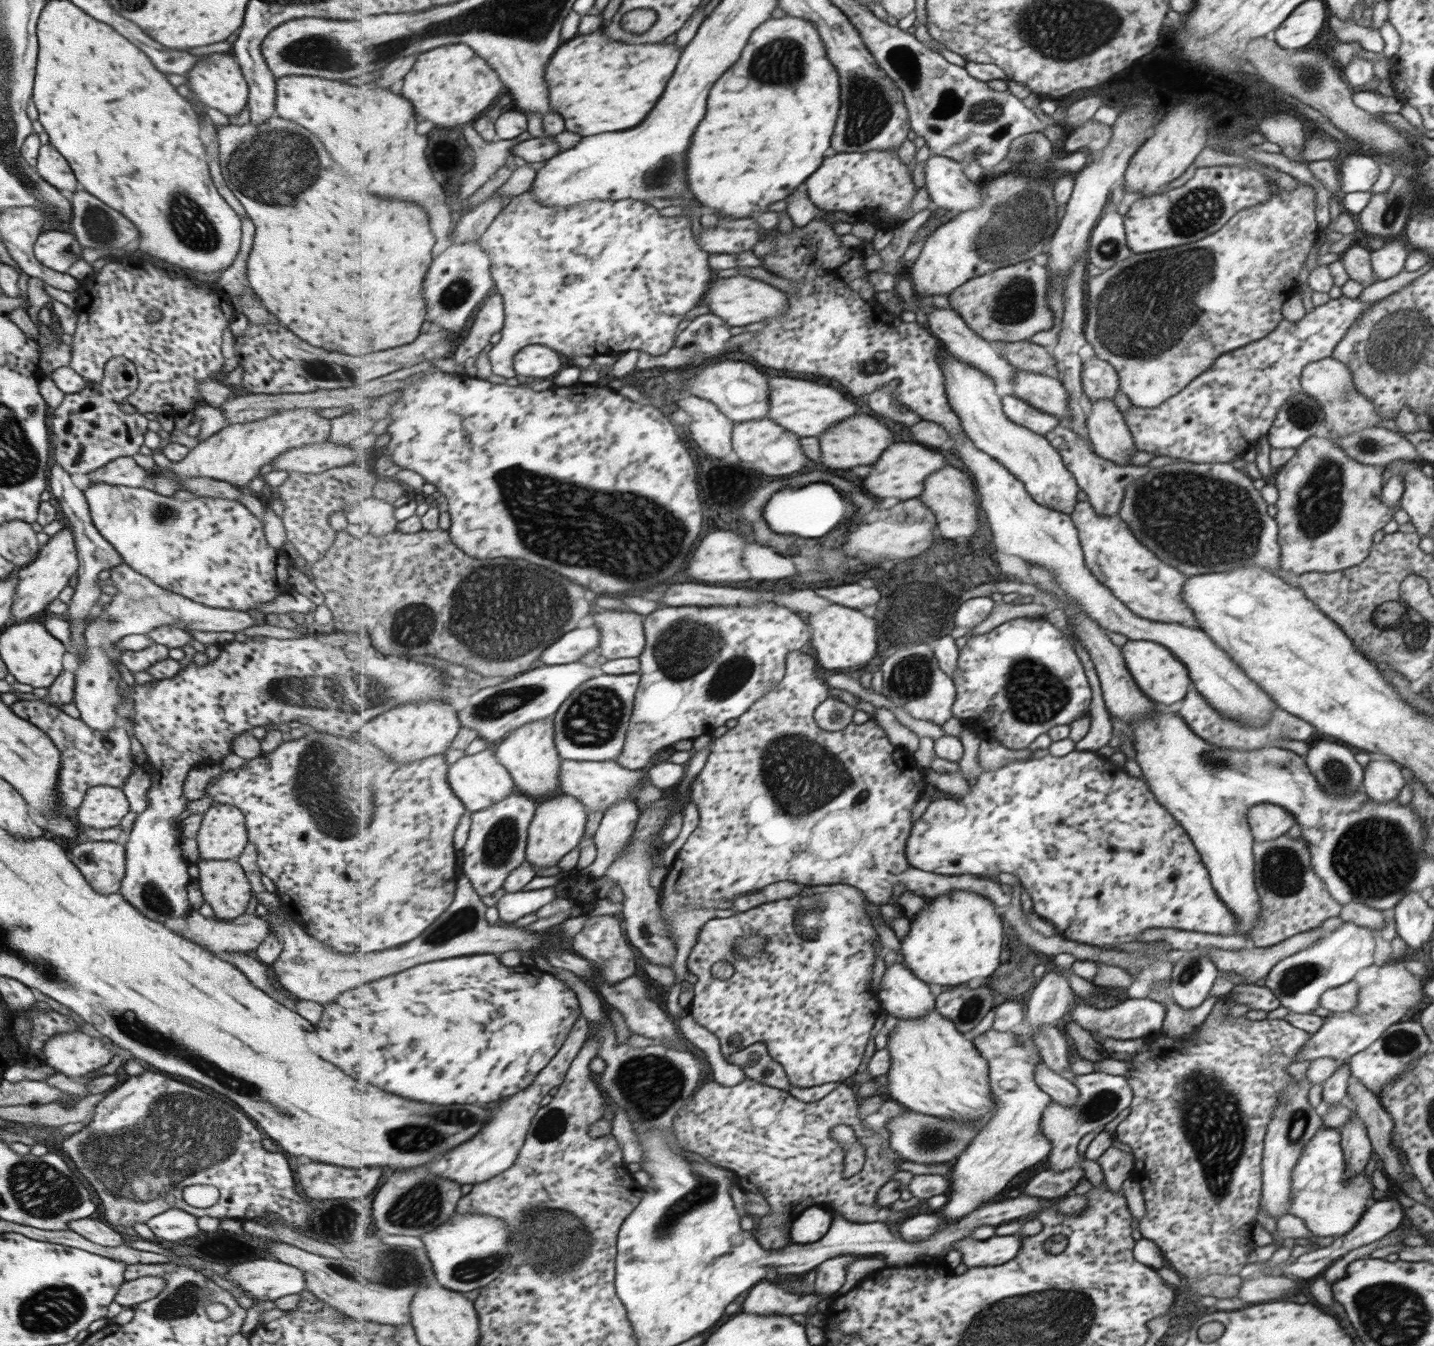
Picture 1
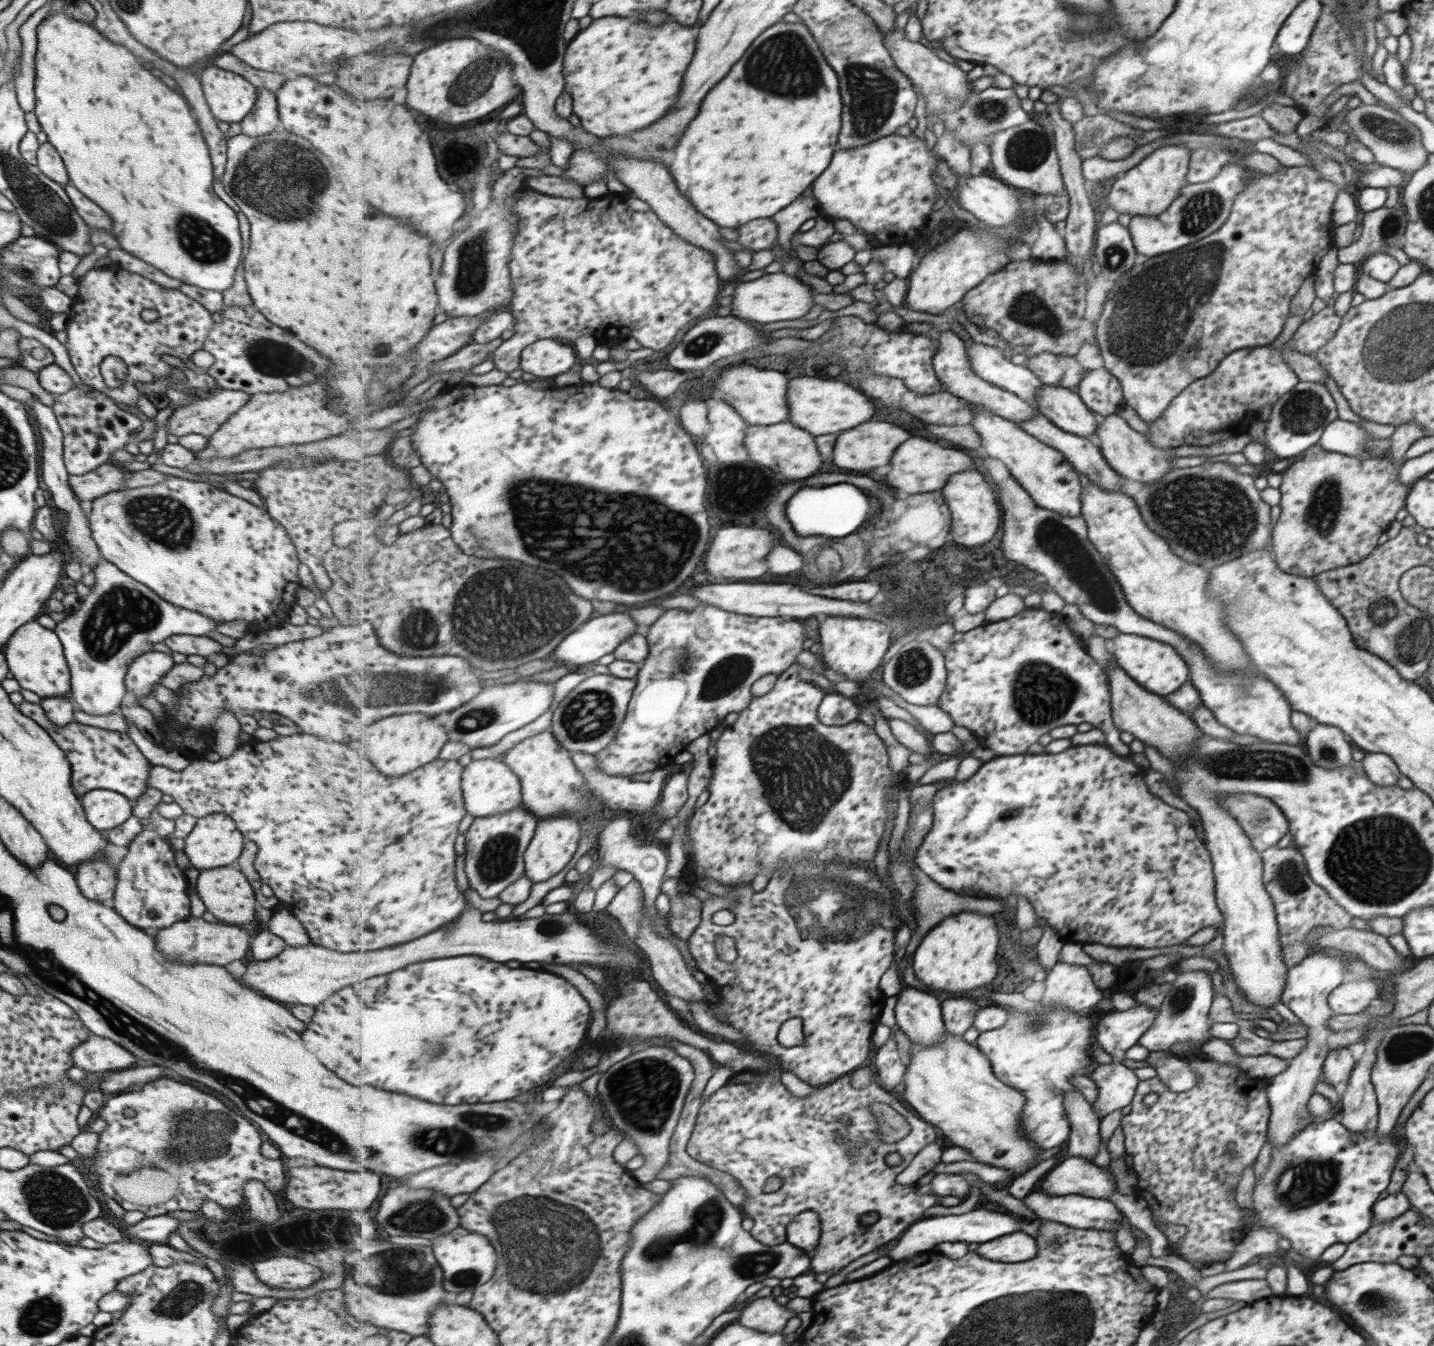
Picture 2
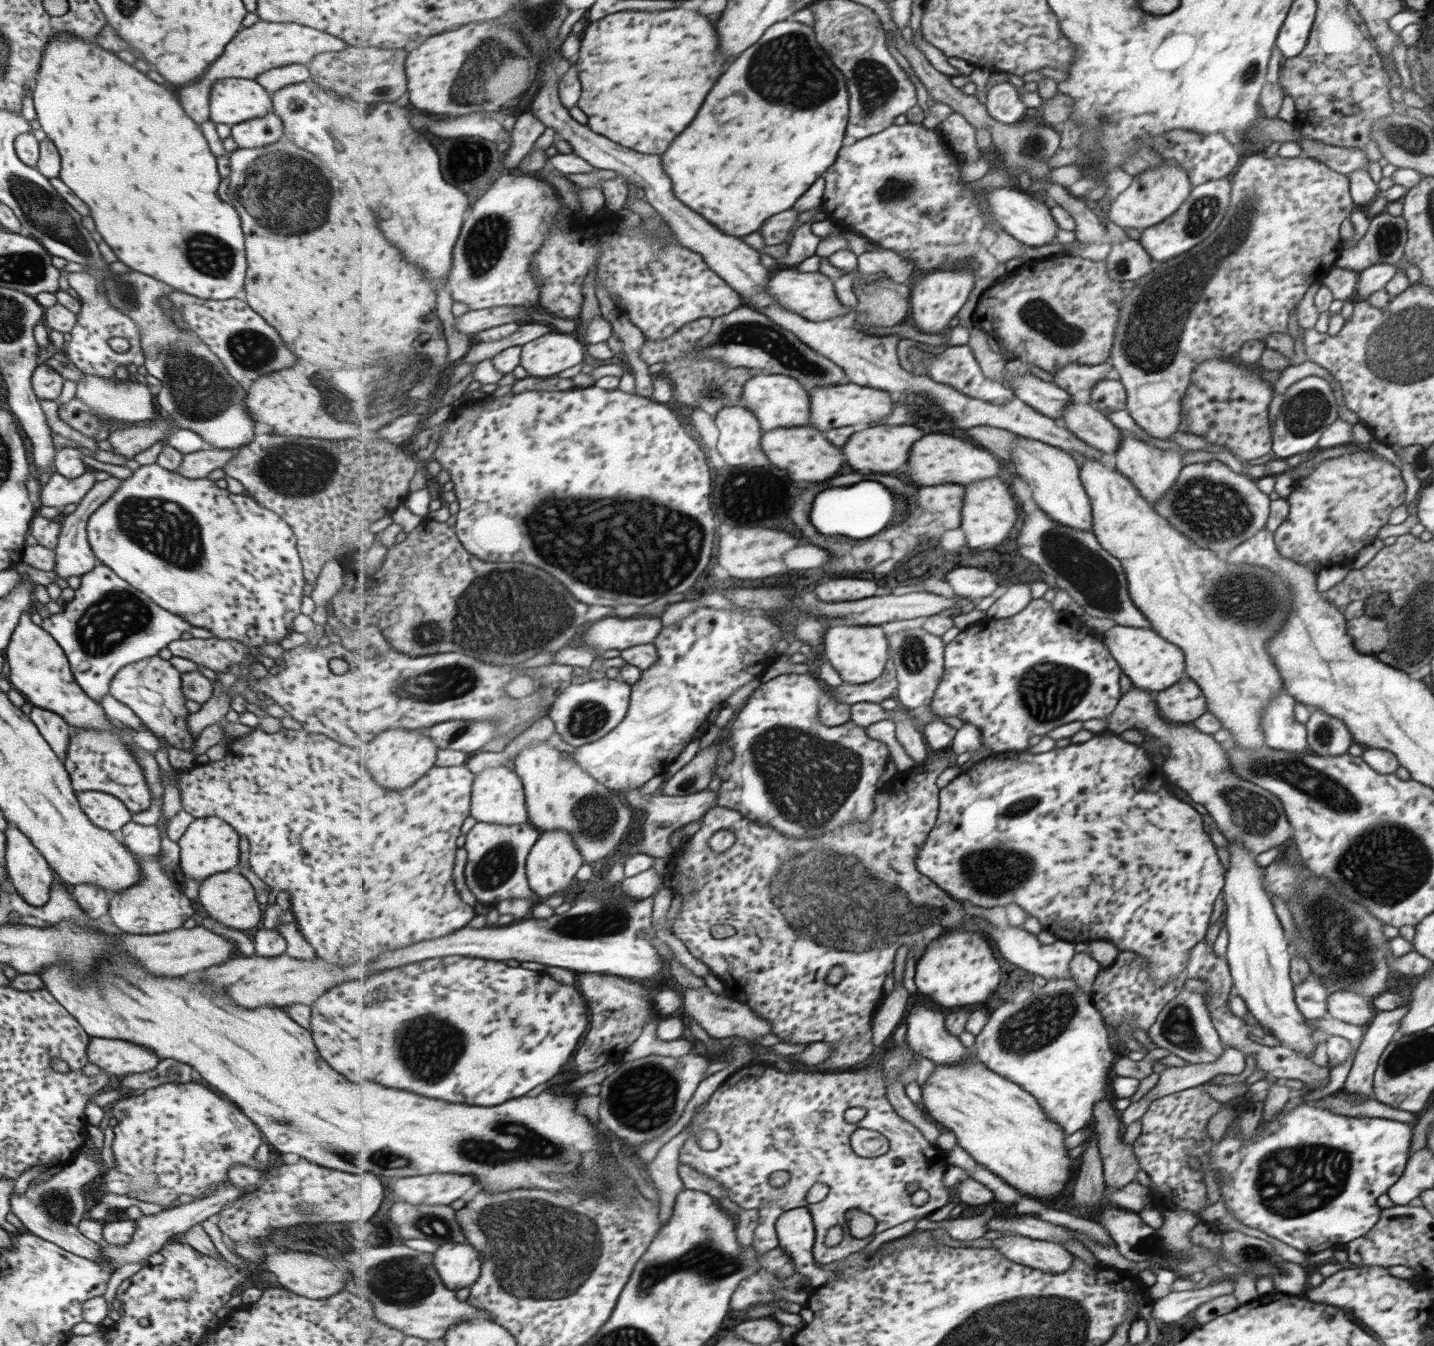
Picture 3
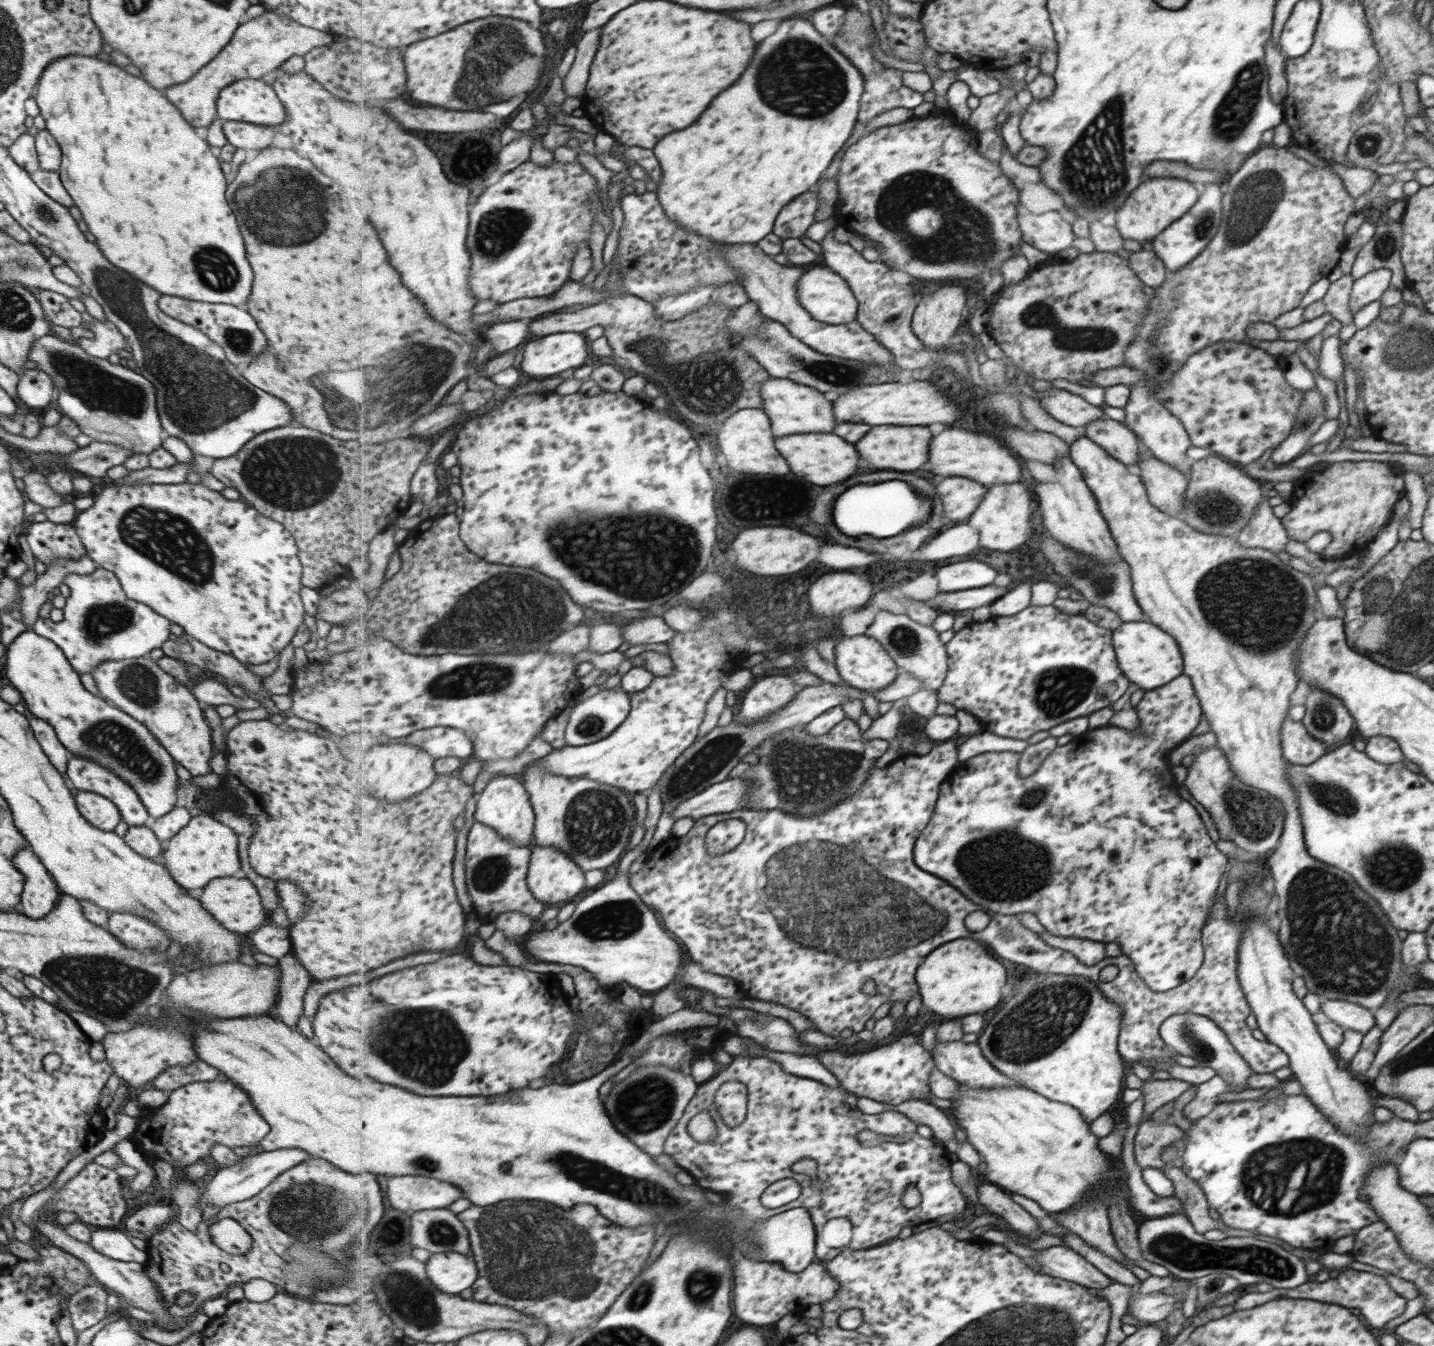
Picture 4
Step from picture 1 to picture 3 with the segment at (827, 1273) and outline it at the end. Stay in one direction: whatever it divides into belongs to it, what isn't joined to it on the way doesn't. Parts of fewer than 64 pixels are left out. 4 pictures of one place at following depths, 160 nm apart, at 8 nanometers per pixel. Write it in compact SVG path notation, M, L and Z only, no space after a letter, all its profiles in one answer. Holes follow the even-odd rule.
M757 1064L755 1067L750 1065L743 1066L731 1076L729 1076L710 1096L710 1099L706 1102L705 1108L700 1112L693 1115L691 1118L692 1123L691 1130L694 1130L694 1133L691 1137L689 1137L683 1148L680 1152L680 1160L685 1164L690 1164L693 1168L697 1170L703 1171L705 1174L708 1174L711 1178L718 1180L728 1192L728 1198L735 1202L739 1207L745 1210L759 1210L759 1224L756 1228L752 1246L756 1249L756 1251L760 1254L760 1256L767 1256L769 1252L771 1252L774 1248L780 1246L780 1239L777 1234L776 1224L779 1220L779 1217L782 1214L785 1214L785 1211L793 1210L795 1208L807 1207L811 1214L813 1215L814 1222L816 1223L816 1244L814 1249L814 1254L816 1257L816 1262L821 1264L829 1264L829 1262L837 1262L843 1261L844 1258L847 1258L849 1255L853 1253L859 1252L862 1248L865 1248L869 1242L873 1242L873 1238L876 1234L880 1232L885 1232L885 1230L889 1230L889 1228L895 1228L895 1226L899 1226L899 1224L903 1224L903 1222L907 1222L907 1220L913 1220L913 1218L926 1218L927 1215L931 1214L934 1210L939 1210L939 1208L943 1208L943 1206L947 1206L949 1202L953 1202L953 1189L949 1187L943 1186L943 1174L947 1172L948 1163L947 1156L949 1151L939 1149L936 1145L933 1145L925 1138L925 1135L919 1128L917 1128L913 1123L910 1123L906 1118L903 1118L896 1110L893 1105L891 1105L891 1101L887 1100L887 1096L885 1096L886 1092L886 1078L884 1077L884 1072L881 1067L869 1067L868 1069L863 1069L862 1071L854 1070L844 1070L842 1072L793 1072L792 1073L783 1073L780 1072L777 1068L772 1067L770 1064L760 1065ZM853 1106L861 1106L866 1109L866 1115L863 1119L861 1119L857 1123L849 1123L845 1122L845 1110L853 1110ZM860 1127L868 1128L869 1130L876 1130L877 1132L882 1132L885 1136L890 1140L890 1149L883 1155L878 1156L877 1158L863 1158L859 1156L852 1147L851 1137L853 1133L859 1129ZM706 1128L710 1128L711 1130L715 1130L719 1135L719 1140L721 1140L721 1144L717 1150L705 1150L698 1141L698 1136L696 1134L700 1134L702 1130L706 1130ZM779 1170L786 1170L789 1172L790 1179L787 1183L785 1183L782 1187L773 1187L769 1184L769 1176L773 1174L773 1172L779 1172ZM817 1182L822 1182L826 1184L829 1188L829 1192L827 1196L818 1203L809 1204L807 1202L807 1194L809 1194L809 1190L811 1190L811 1186L813 1184L817 1184ZM913 1182L918 1182L919 1186L928 1192L930 1198L928 1202L923 1206L915 1206L912 1201L912 1193L909 1192L909 1184L913 1184ZM855 1211L863 1211L869 1214L872 1214L877 1219L877 1228L875 1229L875 1233L871 1235L871 1237L867 1237L867 1239L855 1239L853 1234L849 1233L849 1229L847 1229L847 1234L845 1236L845 1240L841 1241L841 1244L837 1246L829 1246L825 1238L827 1237L827 1233L829 1233L830 1228L834 1226L848 1226L848 1220L852 1213Z

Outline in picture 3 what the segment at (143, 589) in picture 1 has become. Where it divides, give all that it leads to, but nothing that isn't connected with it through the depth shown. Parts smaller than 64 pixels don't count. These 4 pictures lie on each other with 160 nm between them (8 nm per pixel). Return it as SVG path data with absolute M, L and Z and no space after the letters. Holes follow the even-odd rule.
M99 563L80 576L80 583L74 591L72 600L63 605L61 613L42 620L41 628L61 647L77 686L80 686L91 700L98 702L101 696L108 694L109 683L122 666L155 656L169 642L179 639L183 632L189 631L191 626L185 623L185 620L162 610L145 593L129 586L110 568Z

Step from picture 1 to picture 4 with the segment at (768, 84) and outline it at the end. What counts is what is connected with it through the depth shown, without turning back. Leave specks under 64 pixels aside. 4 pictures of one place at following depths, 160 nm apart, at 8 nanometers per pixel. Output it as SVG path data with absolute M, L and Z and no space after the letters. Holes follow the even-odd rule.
M785 20L779 24L777 32L761 42L761 50L757 50L757 58L753 58L753 66L741 76L741 82L733 84L725 94L717 96L717 102L705 110L701 122L695 122L693 126L669 134L665 140L661 140L654 149L656 157L663 166L663 182L657 188L658 197L671 221L675 221L680 227L685 226L689 230L695 230L701 236L709 236L711 240L727 245L744 245L763 240L768 234L774 232L775 220L779 212L793 202L797 196L812 190L817 182L823 178L825 171L835 156L844 148L849 137L853 133L855 124L860 120L862 98L865 90L865 79L861 71L853 65L852 60L845 56L839 47L833 45L820 31L807 20Z

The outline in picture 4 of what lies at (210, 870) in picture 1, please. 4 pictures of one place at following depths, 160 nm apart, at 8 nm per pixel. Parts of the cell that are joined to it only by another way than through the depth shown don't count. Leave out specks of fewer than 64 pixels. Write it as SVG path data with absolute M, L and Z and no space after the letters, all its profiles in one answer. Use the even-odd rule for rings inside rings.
M213 878L201 889L201 906L221 925L231 932L245 934L267 923L267 912L260 903L260 898L253 883L243 878Z

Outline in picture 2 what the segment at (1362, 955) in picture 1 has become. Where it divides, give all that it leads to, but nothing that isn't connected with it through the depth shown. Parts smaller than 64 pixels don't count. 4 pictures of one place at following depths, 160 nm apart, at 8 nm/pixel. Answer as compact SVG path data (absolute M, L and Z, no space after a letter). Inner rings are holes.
M1308 954L1295 966L1289 966L1288 985L1281 997L1281 1003L1287 1007L1303 1026L1307 1026L1306 1045L1294 1056L1284 1071L1269 1078L1267 1098L1271 1104L1272 1114L1269 1117L1268 1137L1272 1148L1283 1146L1294 1134L1305 1128L1315 1117L1308 1111L1307 1101L1314 1094L1313 1088L1321 1078L1322 1064L1327 1056L1327 1038L1331 1031L1327 1029L1327 1020L1333 1016L1326 1004L1329 992L1345 981L1348 960L1325 954Z

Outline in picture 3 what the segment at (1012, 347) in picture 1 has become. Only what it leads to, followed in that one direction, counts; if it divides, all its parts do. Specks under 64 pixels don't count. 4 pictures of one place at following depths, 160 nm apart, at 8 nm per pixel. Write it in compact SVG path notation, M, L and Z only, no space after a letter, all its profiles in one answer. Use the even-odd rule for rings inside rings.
M1109 362L1086 365L1071 364L1052 372L1052 383L1067 394L1082 397L1093 390L1097 381L1105 380L1109 372Z

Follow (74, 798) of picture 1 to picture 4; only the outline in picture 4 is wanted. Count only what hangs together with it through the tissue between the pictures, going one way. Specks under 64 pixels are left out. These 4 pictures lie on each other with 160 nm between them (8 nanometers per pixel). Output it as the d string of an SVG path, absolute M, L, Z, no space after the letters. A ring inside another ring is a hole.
M69 755L64 776L73 791L93 791L113 802L120 820L129 827L141 826L147 820L146 808L137 793L112 770L91 760Z

